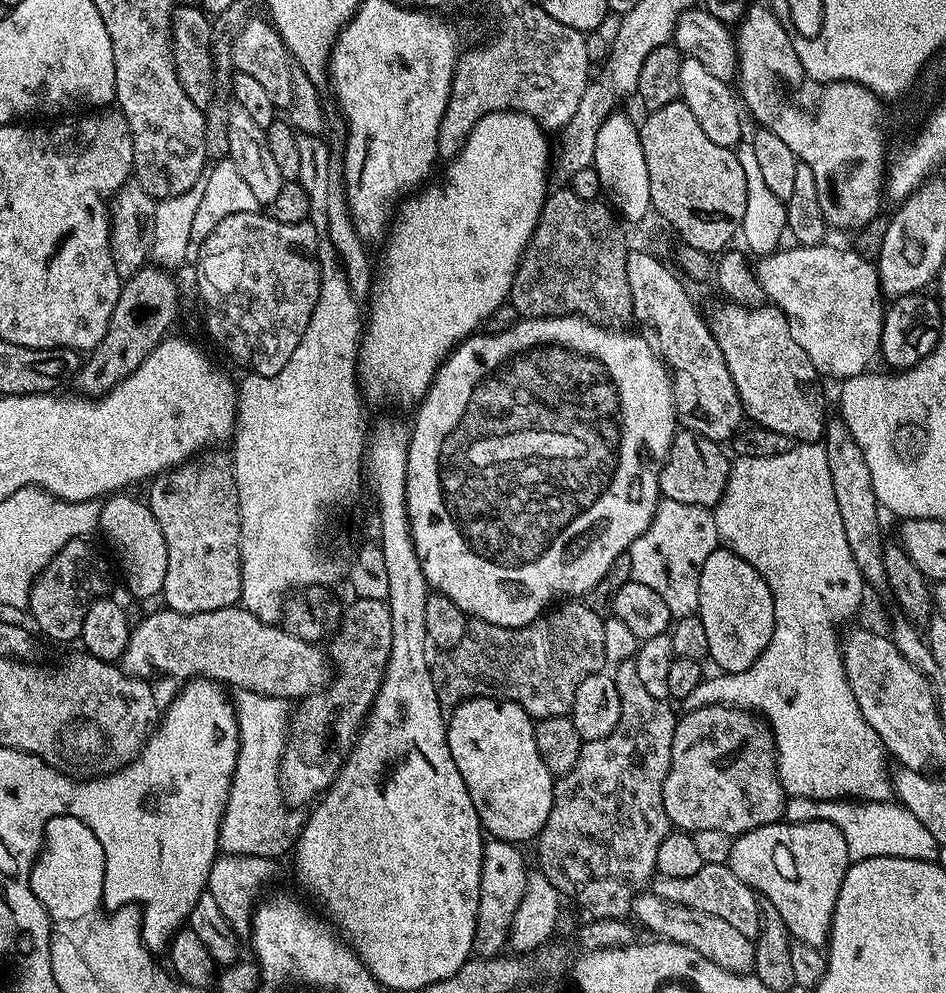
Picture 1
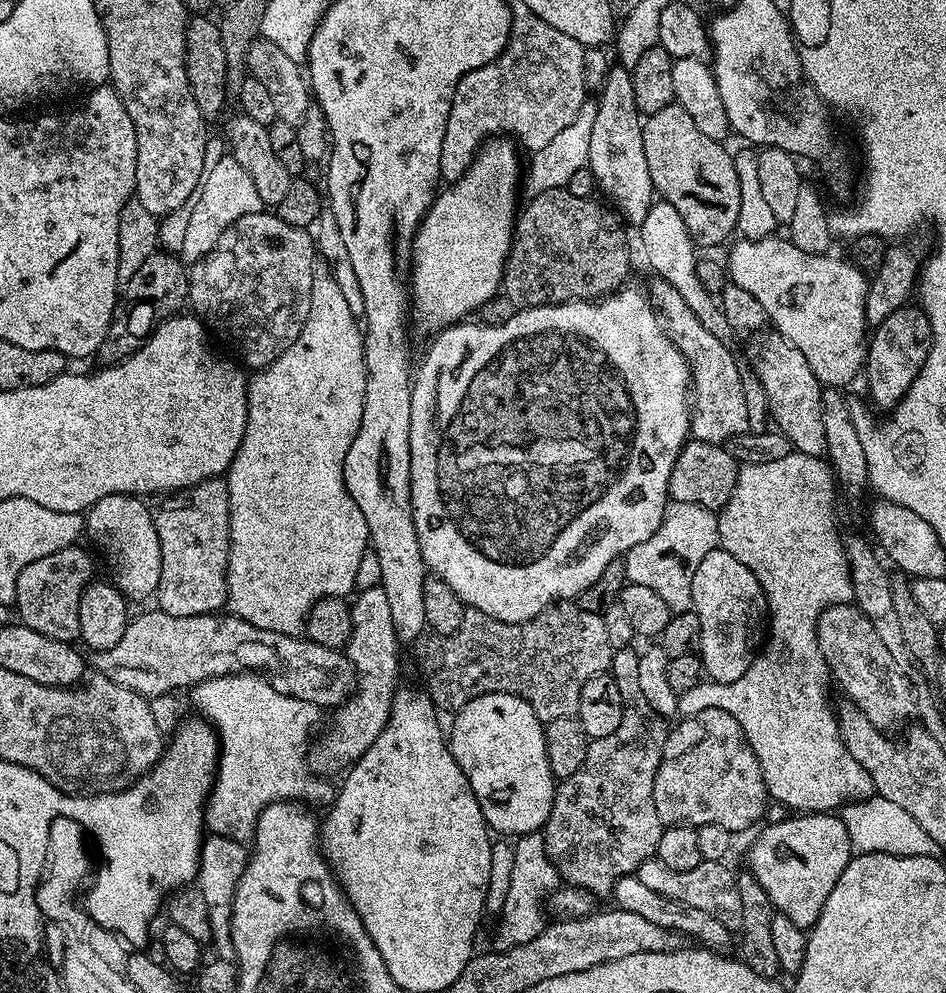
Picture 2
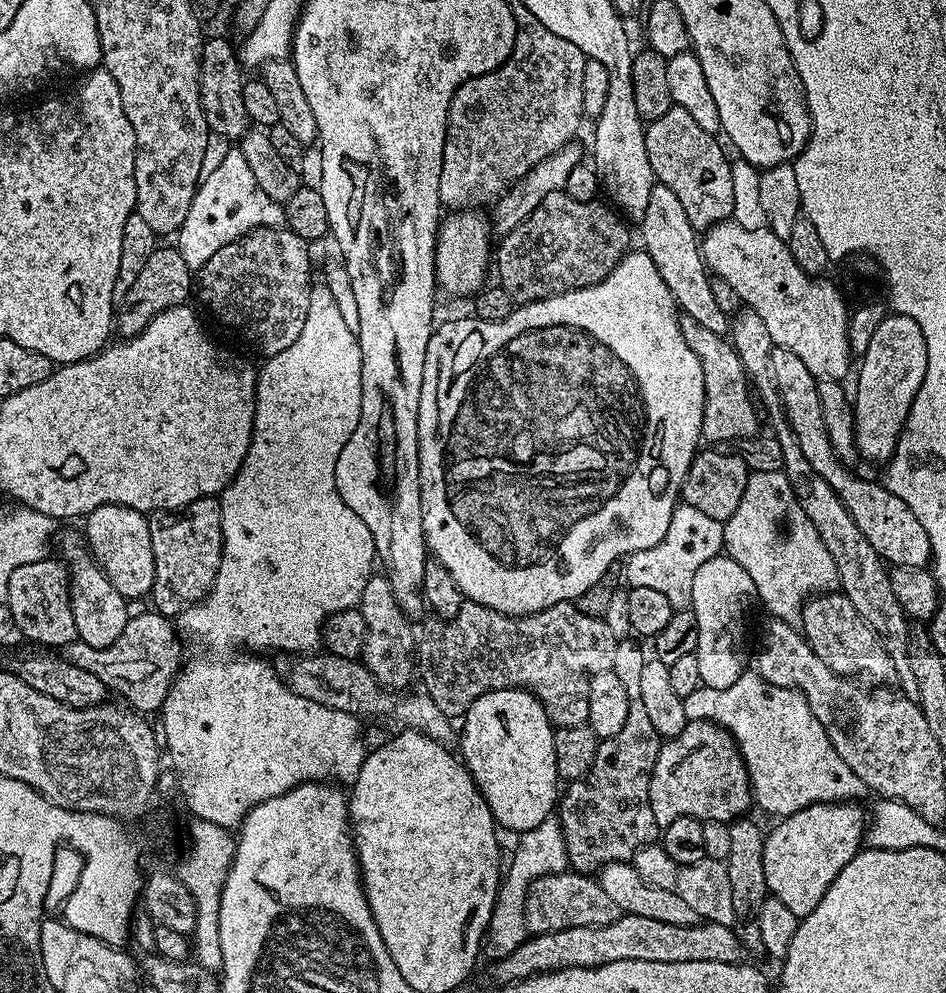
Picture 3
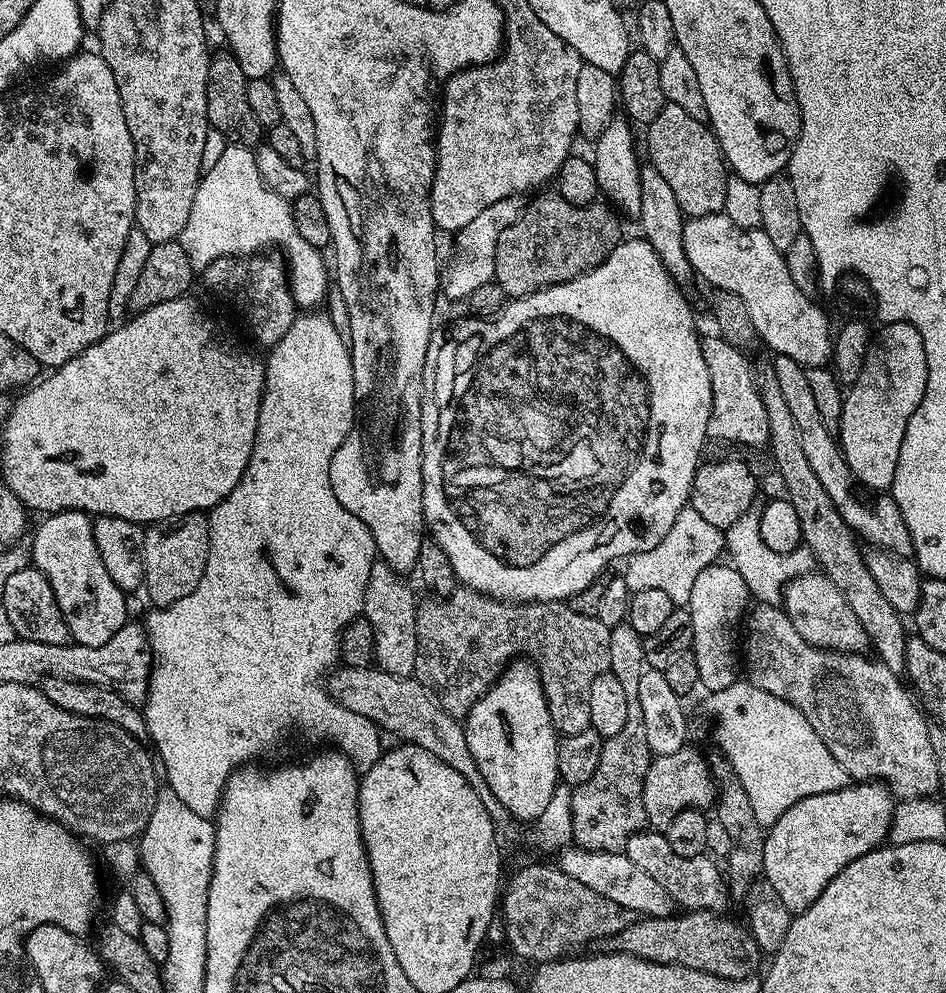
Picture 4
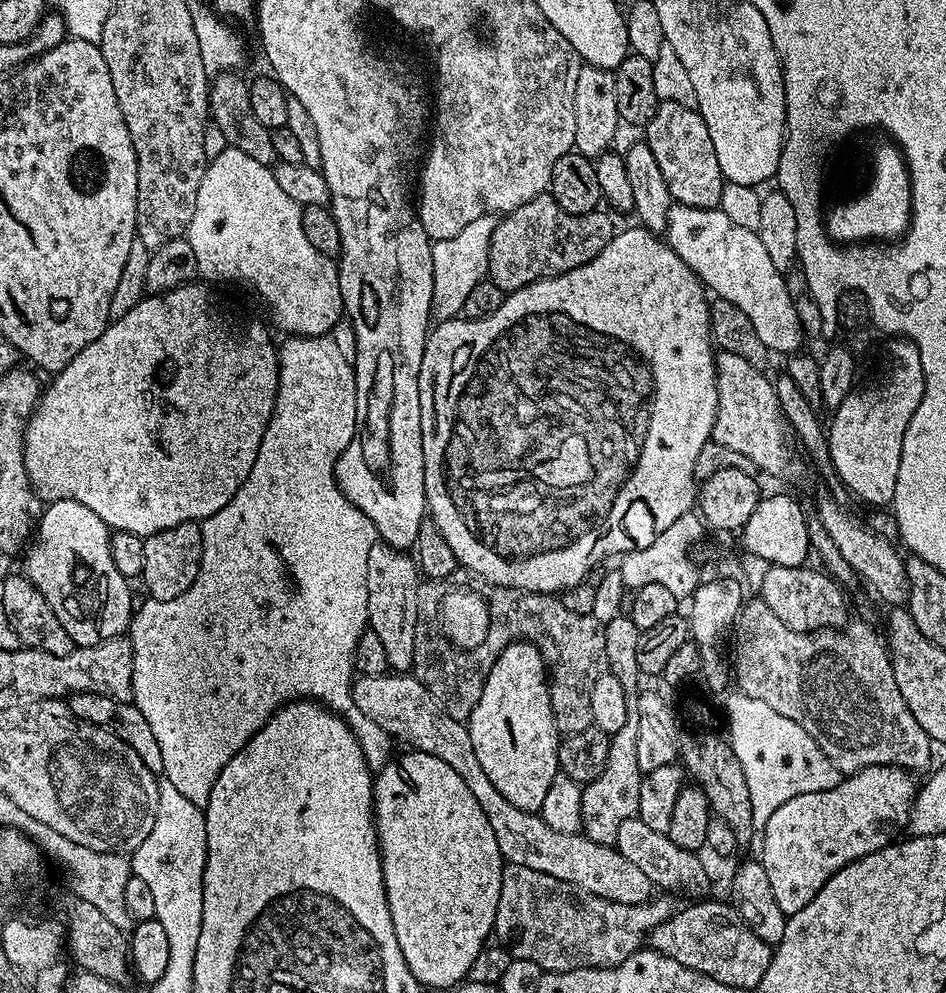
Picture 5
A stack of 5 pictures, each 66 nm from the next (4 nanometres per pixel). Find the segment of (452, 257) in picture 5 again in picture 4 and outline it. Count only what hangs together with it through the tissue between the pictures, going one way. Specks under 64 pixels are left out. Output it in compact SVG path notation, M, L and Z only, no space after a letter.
M511 196L502 198L498 202L493 202L491 206L486 206L482 214L476 215L474 222L470 222L458 234L458 240L464 247L464 257L456 256L452 261L445 263L440 277L440 286L443 295L448 295L452 300L467 301L478 286L486 286L494 280L494 250L498 246L498 238L506 226L514 226L518 218L526 210L526 200L524 196Z

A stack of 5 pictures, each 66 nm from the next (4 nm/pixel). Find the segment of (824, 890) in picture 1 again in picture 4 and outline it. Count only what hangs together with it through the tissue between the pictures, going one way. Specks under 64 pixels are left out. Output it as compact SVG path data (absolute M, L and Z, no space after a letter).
M852 782L842 790L794 802L767 829L763 879L778 890L778 898L793 914L804 912L847 864L889 839L896 805L888 785L879 782Z

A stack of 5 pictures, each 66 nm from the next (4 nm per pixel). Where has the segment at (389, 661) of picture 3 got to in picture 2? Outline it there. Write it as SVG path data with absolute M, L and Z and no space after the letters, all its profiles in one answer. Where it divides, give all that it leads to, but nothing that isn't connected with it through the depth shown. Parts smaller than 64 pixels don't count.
M368 588L350 604L352 610L352 633L348 639L346 655L354 666L358 681L356 691L347 702L331 713L332 729L328 736L315 741L310 760L324 772L340 772L352 767L366 750L374 744L374 738L382 732L392 712L392 697L396 695L400 676L400 651L402 645L394 630L394 618L384 589Z

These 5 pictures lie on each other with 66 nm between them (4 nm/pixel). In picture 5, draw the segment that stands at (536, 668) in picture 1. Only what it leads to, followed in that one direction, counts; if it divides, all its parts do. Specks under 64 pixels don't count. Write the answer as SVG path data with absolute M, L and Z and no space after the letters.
M432 582L420 585L420 613L418 626L414 626L414 662L410 672L422 682L422 686L426 686L442 711L450 714L450 718L467 722L474 706L478 706L478 698L482 698L486 678L502 650L517 640L527 640L540 651L544 659L556 729L564 736L569 736L578 734L578 730L593 727L590 693L594 691L594 682L598 682L608 666L603 624L592 615L574 614L566 610L559 595L492 586L486 592L489 610L486 638L480 646L462 649L453 645L434 623L438 616L436 588L437 585Z

